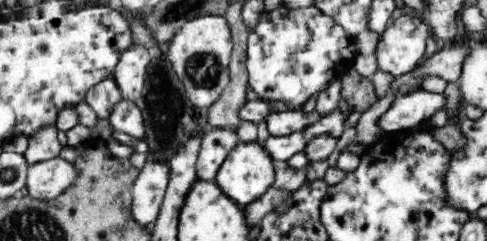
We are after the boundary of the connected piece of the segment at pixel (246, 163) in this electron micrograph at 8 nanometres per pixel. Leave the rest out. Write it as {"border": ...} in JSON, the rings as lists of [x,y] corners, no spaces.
{"border":[[[240,141],[239,145],[236,145],[222,161],[215,182],[229,199],[242,207],[259,199],[267,189],[274,185],[275,164],[276,162],[271,159],[264,146],[257,141],[253,143]]]}

